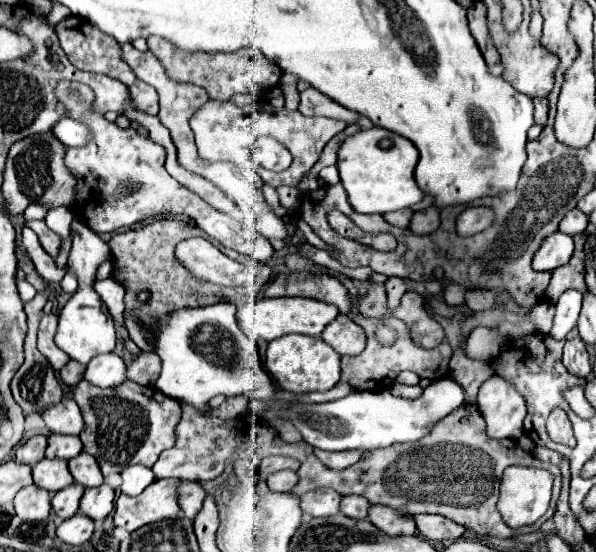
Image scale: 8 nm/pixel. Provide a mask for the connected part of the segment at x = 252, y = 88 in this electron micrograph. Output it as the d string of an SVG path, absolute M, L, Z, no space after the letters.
M150 36L148 50L160 60L166 74L176 82L196 84L208 90L212 100L230 100L234 94L256 94L278 86L282 70L268 62L268 58L258 48L244 48L230 54L204 54L204 52L184 52L172 46L164 38Z

